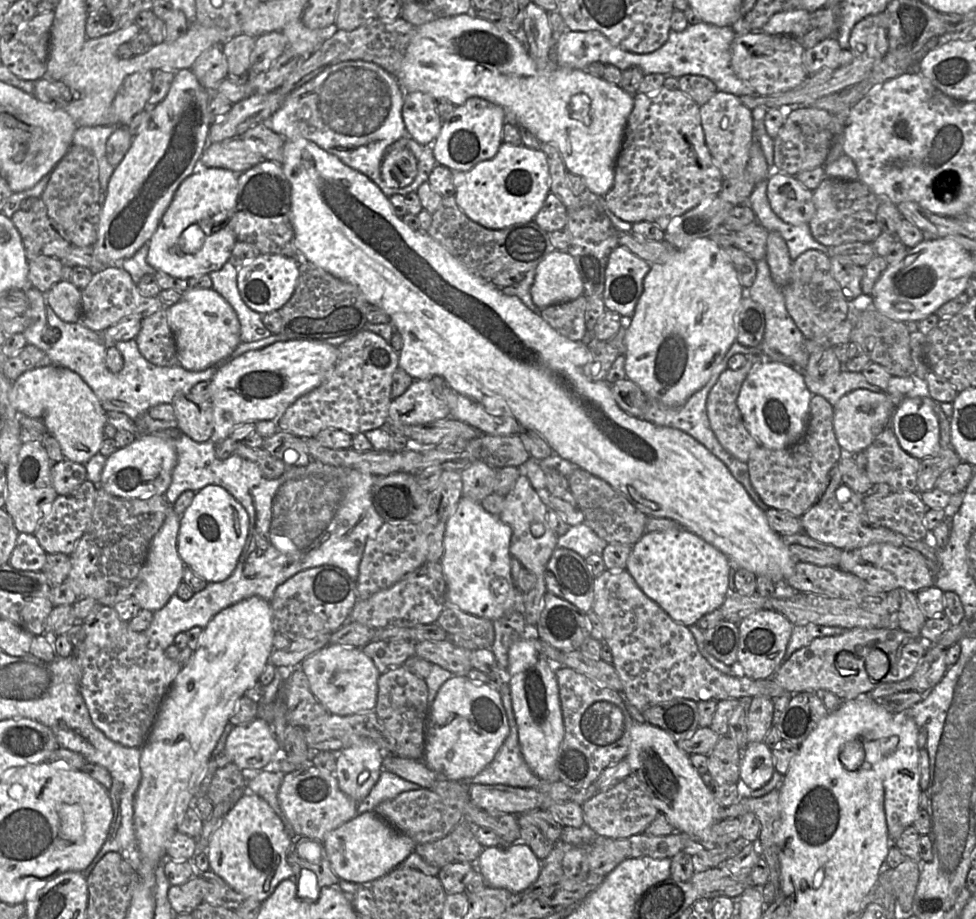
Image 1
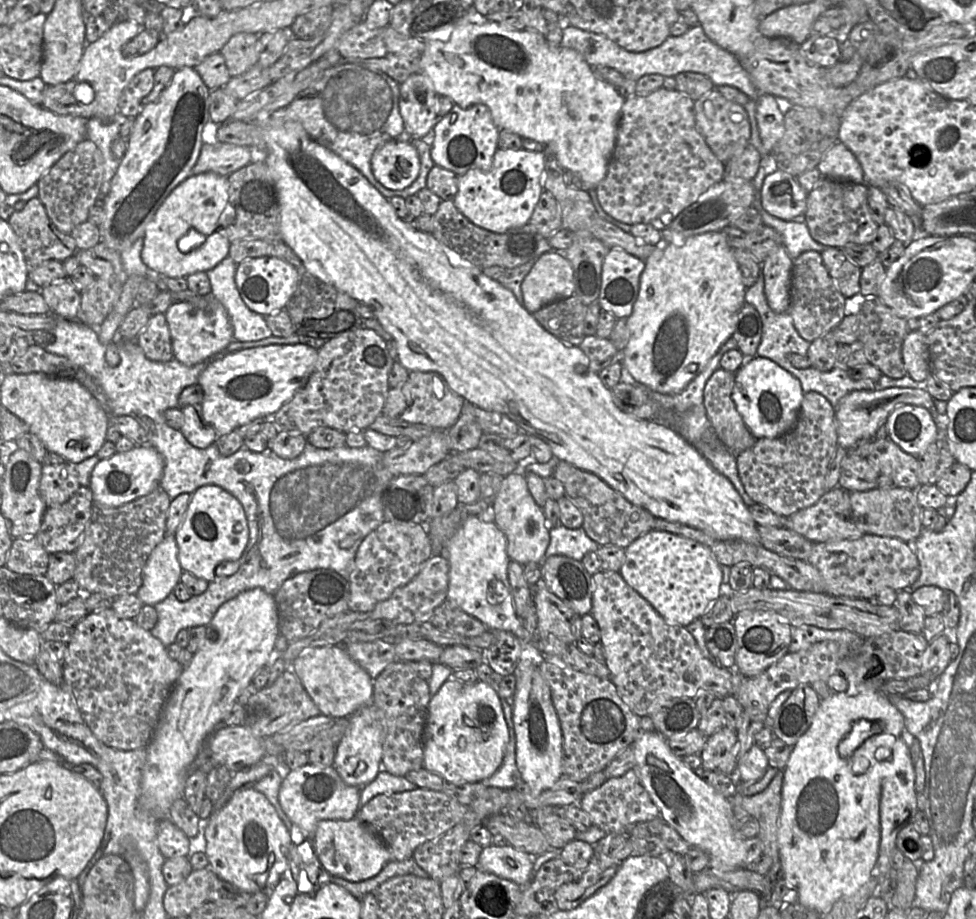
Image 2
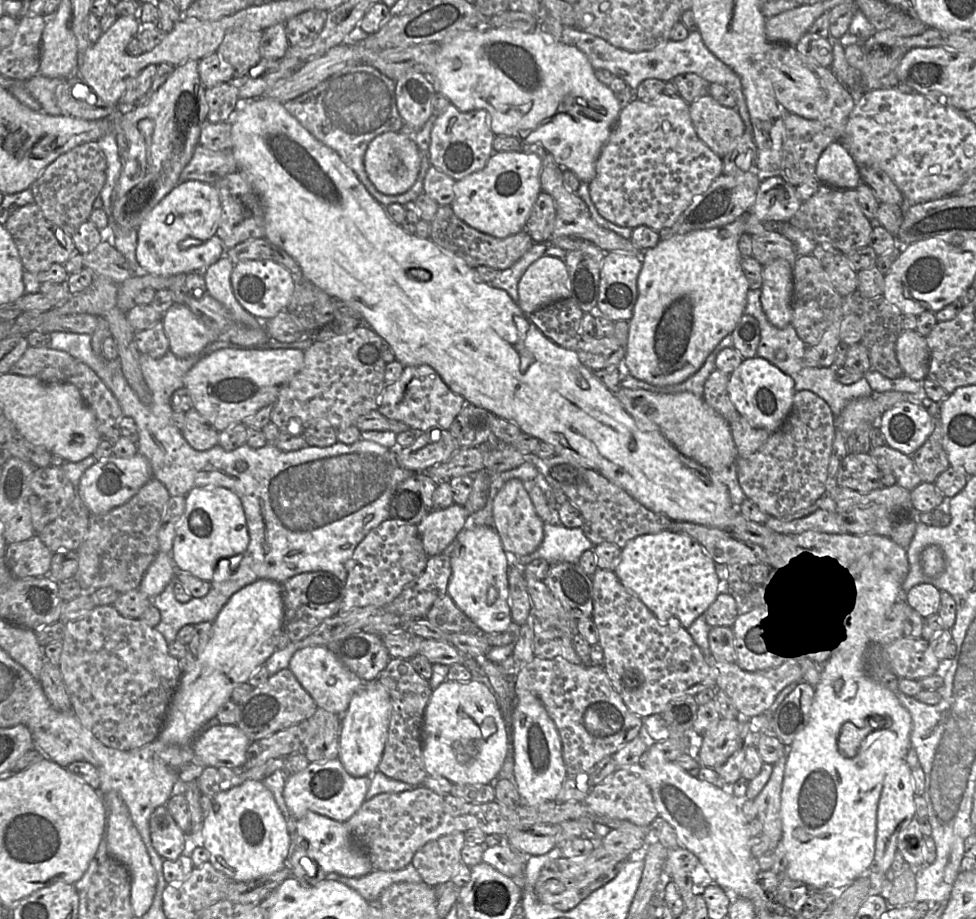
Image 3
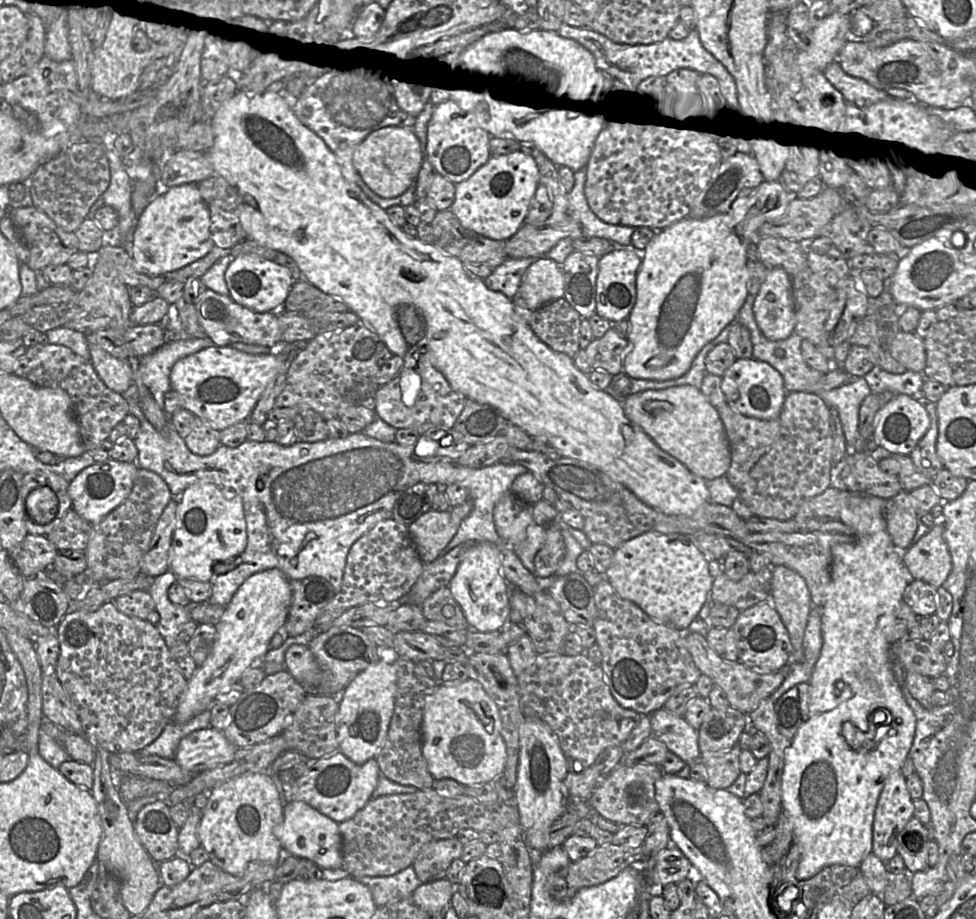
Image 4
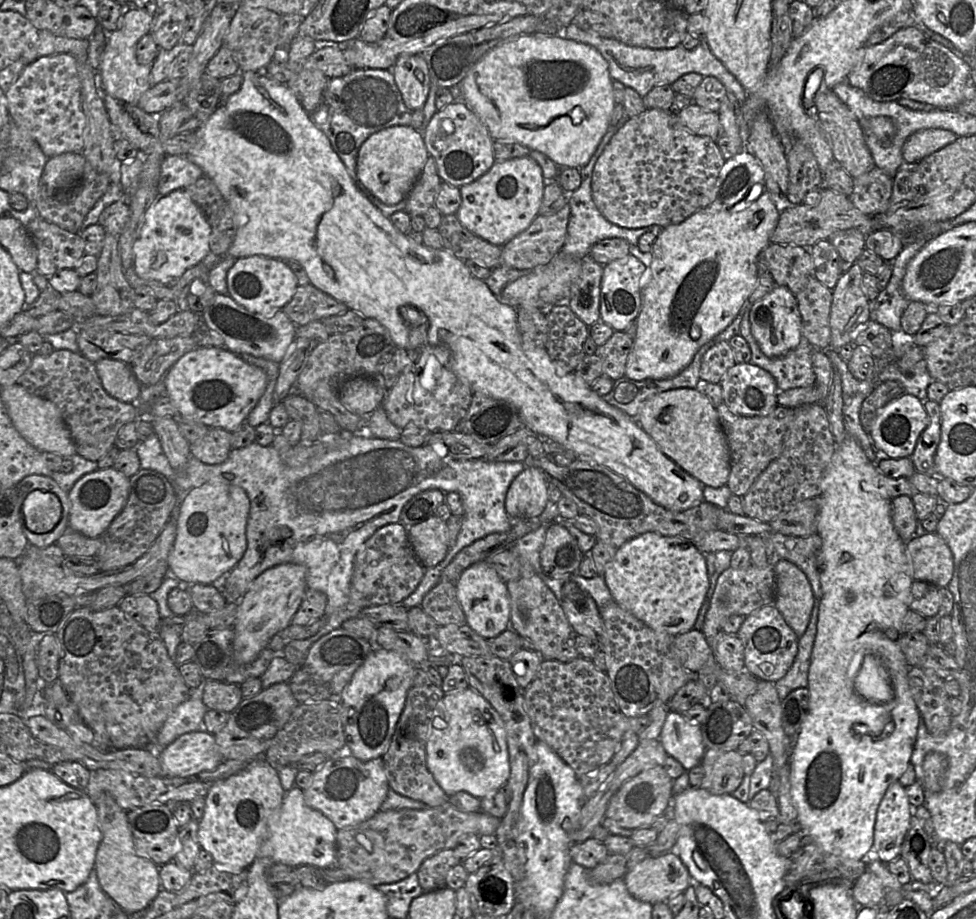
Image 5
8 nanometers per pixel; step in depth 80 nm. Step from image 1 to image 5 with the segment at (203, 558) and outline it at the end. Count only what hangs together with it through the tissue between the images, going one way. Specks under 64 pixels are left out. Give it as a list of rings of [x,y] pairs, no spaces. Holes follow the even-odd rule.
[[[207,482],[191,489],[173,517],[177,520],[177,531],[168,556],[170,569],[179,579],[189,584],[213,584],[227,577],[246,551],[246,528],[249,514],[250,500],[240,486],[222,482]]]

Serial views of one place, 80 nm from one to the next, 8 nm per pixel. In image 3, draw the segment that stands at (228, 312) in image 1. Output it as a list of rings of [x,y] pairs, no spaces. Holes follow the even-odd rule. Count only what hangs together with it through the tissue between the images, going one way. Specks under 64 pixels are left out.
[[[174,303],[162,320],[169,351],[179,358],[199,353],[211,342],[219,340],[222,333],[211,330],[185,304]]]

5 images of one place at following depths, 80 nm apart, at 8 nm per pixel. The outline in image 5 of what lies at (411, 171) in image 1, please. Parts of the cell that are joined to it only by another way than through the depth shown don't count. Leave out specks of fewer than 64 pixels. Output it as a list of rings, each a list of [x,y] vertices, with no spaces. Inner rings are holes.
[[[395,125],[372,134],[357,155],[357,177],[378,200],[396,205],[406,199],[429,157],[423,133],[410,125]]]

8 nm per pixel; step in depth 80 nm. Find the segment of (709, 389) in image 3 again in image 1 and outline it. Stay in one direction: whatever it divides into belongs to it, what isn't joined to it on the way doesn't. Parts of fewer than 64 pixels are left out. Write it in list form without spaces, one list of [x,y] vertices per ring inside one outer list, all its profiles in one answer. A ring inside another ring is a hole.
[[[746,355],[746,357],[746,363],[742,367],[737,370],[727,368],[721,372],[717,382],[711,388],[706,401],[710,427],[719,443],[727,452],[745,463],[748,461],[751,452],[760,444],[747,430],[736,401],[749,371],[756,363],[761,362],[757,355]]]

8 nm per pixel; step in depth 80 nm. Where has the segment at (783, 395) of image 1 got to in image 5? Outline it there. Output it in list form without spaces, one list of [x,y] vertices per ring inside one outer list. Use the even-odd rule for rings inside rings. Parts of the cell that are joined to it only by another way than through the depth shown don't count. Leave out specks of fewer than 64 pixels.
[[[736,363],[723,375],[723,403],[742,416],[766,416],[777,406],[778,388],[774,377],[752,363]]]

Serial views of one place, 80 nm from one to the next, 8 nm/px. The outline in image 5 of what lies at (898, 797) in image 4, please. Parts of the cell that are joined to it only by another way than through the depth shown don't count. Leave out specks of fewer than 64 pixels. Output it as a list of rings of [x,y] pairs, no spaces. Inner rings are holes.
[[[899,781],[888,787],[876,813],[870,854],[875,853],[884,864],[889,864],[900,856],[914,808],[916,807],[911,806],[905,787]]]

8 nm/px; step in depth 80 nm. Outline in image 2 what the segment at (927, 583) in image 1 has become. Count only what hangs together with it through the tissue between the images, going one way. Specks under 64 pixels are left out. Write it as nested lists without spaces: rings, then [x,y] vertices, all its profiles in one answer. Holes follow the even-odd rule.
[[[864,534],[858,539],[814,543],[807,560],[820,572],[825,593],[836,597],[875,600],[884,588],[908,589],[920,575],[920,564],[912,545],[898,538]]]

